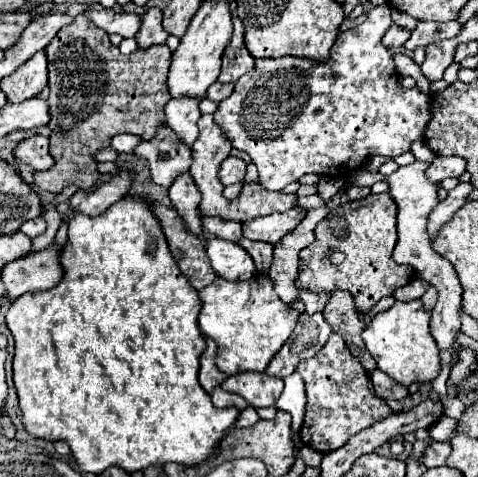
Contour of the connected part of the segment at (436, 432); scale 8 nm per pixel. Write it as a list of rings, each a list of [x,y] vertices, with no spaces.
[[[442,416],[438,422],[434,422],[434,426],[428,428],[430,432],[430,438],[432,440],[438,440],[438,442],[446,442],[452,438],[452,434],[456,432],[456,420],[454,418],[448,418],[448,416]]]

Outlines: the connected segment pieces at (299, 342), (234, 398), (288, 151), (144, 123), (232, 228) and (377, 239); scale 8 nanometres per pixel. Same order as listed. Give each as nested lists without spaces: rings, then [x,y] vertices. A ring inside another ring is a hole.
[[[300,314],[298,326],[294,328],[290,342],[286,342],[286,346],[282,346],[282,350],[272,358],[270,366],[266,368],[266,374],[276,378],[290,376],[300,360],[312,358],[320,352],[330,334],[332,328],[322,314]]]
[[[216,388],[212,392],[212,402],[217,408],[234,407],[238,410],[244,410],[248,406],[248,402],[238,396],[238,394],[230,394],[230,392],[224,392],[222,388]]]
[[[382,4],[382,6],[376,6],[372,8],[368,14],[366,14],[366,22],[358,24],[356,28],[352,30],[346,30],[338,36],[338,40],[334,42],[332,50],[330,50],[330,60],[328,62],[306,62],[304,58],[260,58],[256,60],[256,66],[244,74],[238,82],[236,82],[236,88],[234,92],[222,100],[218,104],[218,110],[214,112],[214,122],[222,128],[222,132],[230,138],[230,142],[234,144],[234,148],[238,150],[244,150],[252,162],[256,164],[258,168],[258,174],[260,174],[260,184],[266,188],[266,190],[282,190],[284,186],[288,186],[290,182],[296,182],[300,176],[304,174],[320,174],[320,176],[348,176],[352,170],[356,170],[358,166],[362,166],[362,162],[366,162],[370,156],[388,156],[388,158],[396,158],[404,152],[410,150],[410,144],[418,138],[424,136],[424,130],[432,118],[432,112],[430,112],[430,96],[420,92],[416,86],[414,88],[404,88],[400,86],[400,80],[398,80],[398,74],[396,74],[396,68],[394,68],[394,58],[392,58],[392,52],[382,44],[382,36],[386,34],[388,26],[392,24],[392,8],[388,4]]]
[[[78,14],[72,20],[72,24],[58,30],[56,38],[50,42],[50,46],[46,46],[46,56],[48,56],[48,78],[50,78],[48,80],[48,88],[50,88],[48,128],[52,130],[50,152],[54,154],[56,164],[46,172],[36,172],[34,184],[38,188],[52,194],[60,194],[68,184],[76,184],[78,188],[88,190],[96,184],[100,176],[92,154],[110,146],[112,136],[120,132],[128,132],[140,136],[142,140],[150,140],[156,136],[158,126],[168,126],[164,106],[170,100],[166,78],[168,78],[172,52],[166,44],[150,46],[148,50],[138,48],[134,54],[124,56],[116,46],[110,44],[110,38],[102,28],[90,22],[84,14]]]
[[[204,216],[202,222],[204,222],[204,228],[210,234],[218,236],[218,238],[224,238],[224,240],[230,240],[230,242],[238,242],[242,238],[242,226],[240,226],[240,222],[222,220],[220,216]]]
[[[368,194],[358,202],[348,202],[346,206],[342,204],[340,210],[340,214],[334,210],[316,226],[314,244],[300,252],[300,274],[296,278],[296,286],[312,292],[346,290],[352,294],[356,310],[366,314],[380,298],[392,296],[396,288],[406,286],[414,276],[414,270],[392,260],[396,244],[396,204],[390,194]],[[330,250],[342,252],[346,256],[344,262],[330,262]]]

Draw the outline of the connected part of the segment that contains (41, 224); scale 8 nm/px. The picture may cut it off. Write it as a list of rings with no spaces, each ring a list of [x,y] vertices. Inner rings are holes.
[[[38,216],[38,218],[30,220],[30,222],[24,222],[22,228],[20,228],[20,232],[24,232],[28,238],[36,238],[36,236],[40,236],[44,230],[46,230],[46,220],[44,220],[44,216]]]

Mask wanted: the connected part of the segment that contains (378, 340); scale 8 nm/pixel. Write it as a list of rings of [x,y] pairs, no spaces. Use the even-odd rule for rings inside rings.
[[[420,300],[394,302],[392,308],[374,316],[366,326],[362,338],[368,352],[376,360],[376,366],[398,384],[410,386],[412,382],[432,382],[440,372],[438,346],[430,338],[430,312]]]

